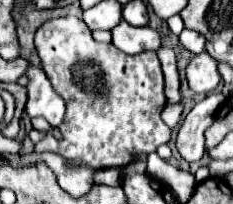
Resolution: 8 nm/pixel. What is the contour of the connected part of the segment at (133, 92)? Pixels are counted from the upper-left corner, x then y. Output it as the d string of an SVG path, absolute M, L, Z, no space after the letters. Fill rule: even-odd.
M61 17L45 21L35 33L35 47L43 61L43 71L47 73L53 89L63 97L67 105L65 119L59 127L61 139L47 135L35 145L35 153L57 153L73 165L85 165L91 169L105 167L125 167L137 159L137 155L153 153L159 145L169 143L171 129L163 123L161 111L167 103L165 99L165 79L161 71L161 61L155 51L145 51L139 55L127 55L119 51L113 43L97 43L91 37L89 27L77 17Z

